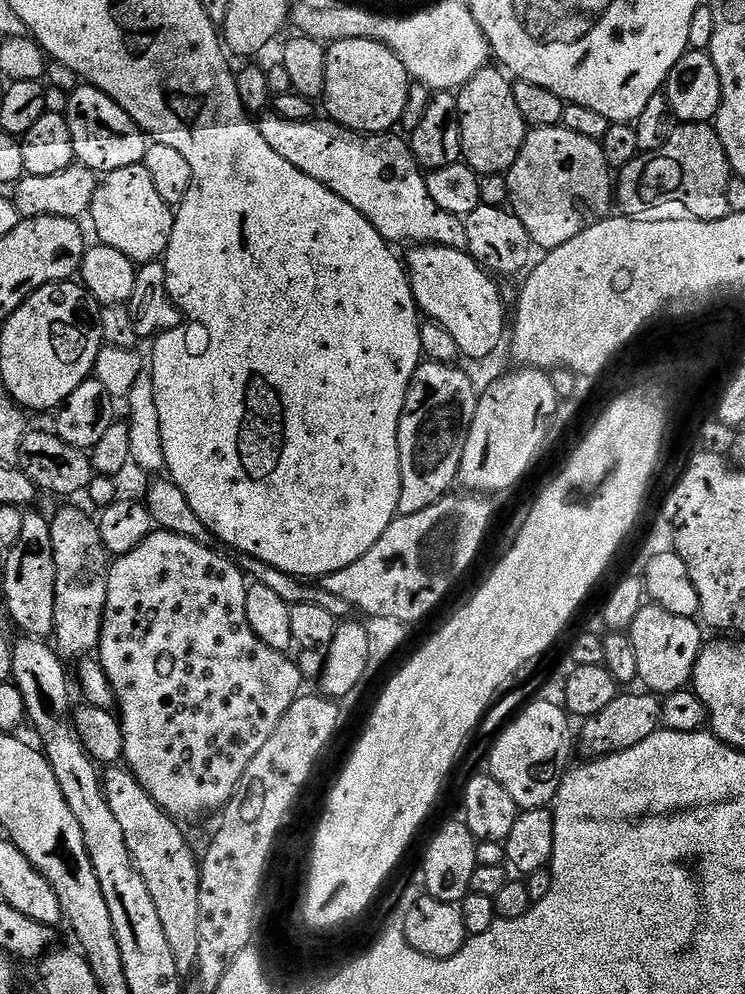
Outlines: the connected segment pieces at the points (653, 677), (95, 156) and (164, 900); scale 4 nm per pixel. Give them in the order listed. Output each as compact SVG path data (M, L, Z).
M651 602L645 603L638 610L630 629L630 637L637 658L638 680L647 691L667 698L673 692L687 689L691 685L692 672L702 647L699 627L701 625L693 617L670 614Z
M81 83L79 87L73 90L68 108L66 107L76 160L97 174L107 174L126 166L142 164L144 155L148 153L150 140L136 125L134 118L130 118L130 114L126 114L126 110L122 110L118 102L114 102L93 84Z
M109 765L103 771L102 783L110 810L114 811L115 818L122 825L127 849L154 899L166 938L174 951L178 972L182 978L188 978L195 973L198 946L201 945L201 908L198 906L200 862L197 853L195 856L179 828L181 825L153 802L148 791L127 767Z

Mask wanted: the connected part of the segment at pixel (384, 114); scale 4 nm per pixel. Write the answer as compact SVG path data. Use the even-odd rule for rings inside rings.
M366 38L334 40L322 60L322 102L327 119L352 132L388 134L401 123L408 101L410 77L402 62L387 46Z

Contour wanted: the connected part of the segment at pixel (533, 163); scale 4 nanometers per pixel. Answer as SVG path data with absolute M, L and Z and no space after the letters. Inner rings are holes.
M562 126L533 127L529 131L518 158L506 173L507 195L512 200L511 211L522 222L537 249L551 250L562 246L609 215L608 207L614 204L614 176L608 171L610 165L601 141L582 138L582 134L574 134L574 130L566 130Z

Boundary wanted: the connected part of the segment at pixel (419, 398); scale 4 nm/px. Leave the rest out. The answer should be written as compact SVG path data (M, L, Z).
M444 362L421 363L408 387L402 418L398 426L400 455L399 515L418 514L426 506L434 506L449 495L452 483L457 483L462 462L462 450L470 426L474 422L478 388L464 372Z

